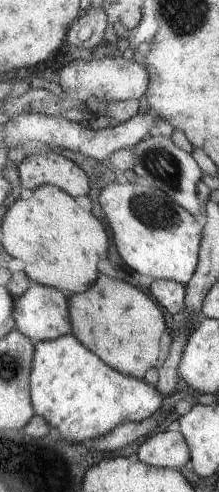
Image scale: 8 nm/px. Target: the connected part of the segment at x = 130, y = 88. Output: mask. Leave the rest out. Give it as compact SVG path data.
M117 55L116 57L105 56L99 60L86 61L83 59L74 59L65 64L59 71L57 75L57 83L59 87L64 91L64 93L71 99L76 99L77 101L83 102L88 99L88 97L99 98L104 102L120 102L121 100L137 100L141 95L143 95L150 83L150 77L148 71L137 62L132 59L126 60Z

